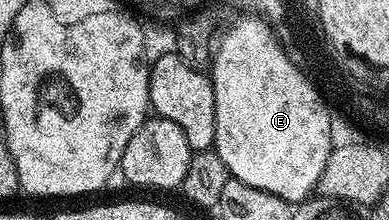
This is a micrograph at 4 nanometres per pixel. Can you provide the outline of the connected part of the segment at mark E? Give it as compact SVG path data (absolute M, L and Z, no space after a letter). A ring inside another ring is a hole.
M256 16L238 20L216 46L211 64L215 95L213 149L219 159L223 159L230 177L237 177L251 187L259 187L259 191L279 195L279 199L284 201L300 203L316 190L323 167L333 150L329 122L331 113L329 109L320 110L321 105L317 103L319 97L311 96L311 90L297 82L292 65L288 65L286 57L279 56L278 47L271 47L270 33L261 30L257 20Z

